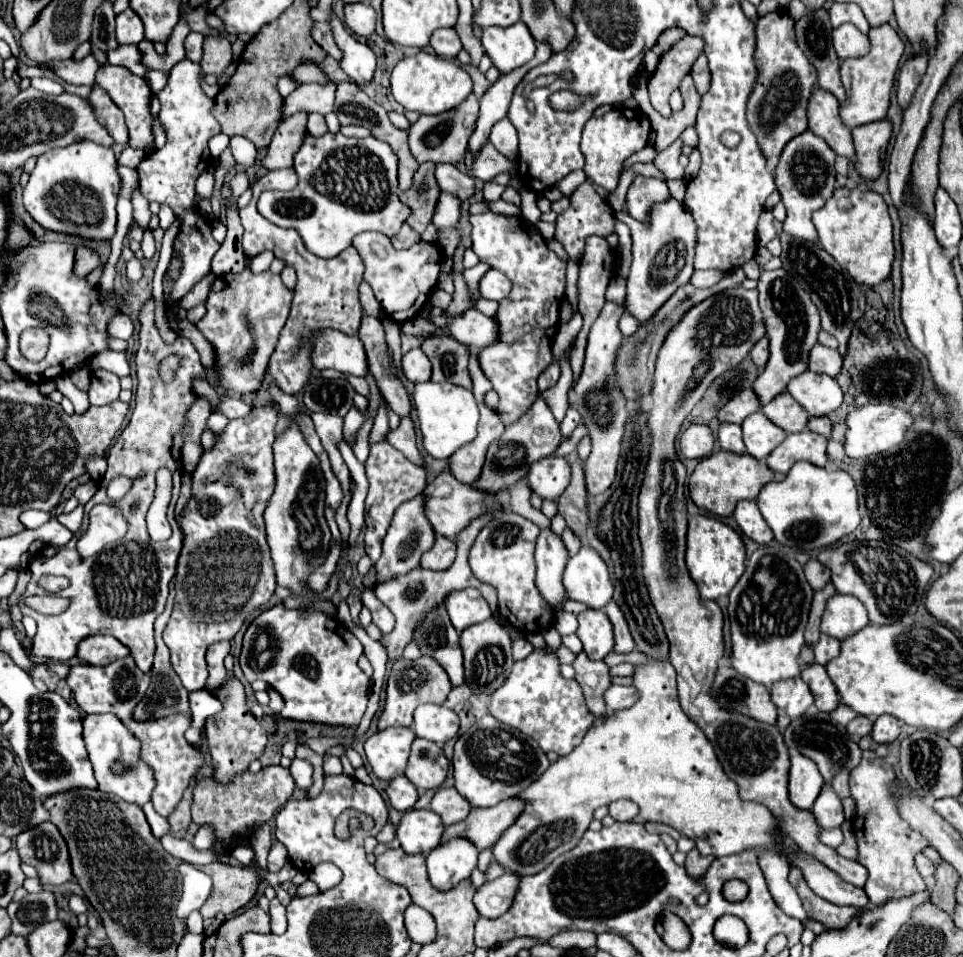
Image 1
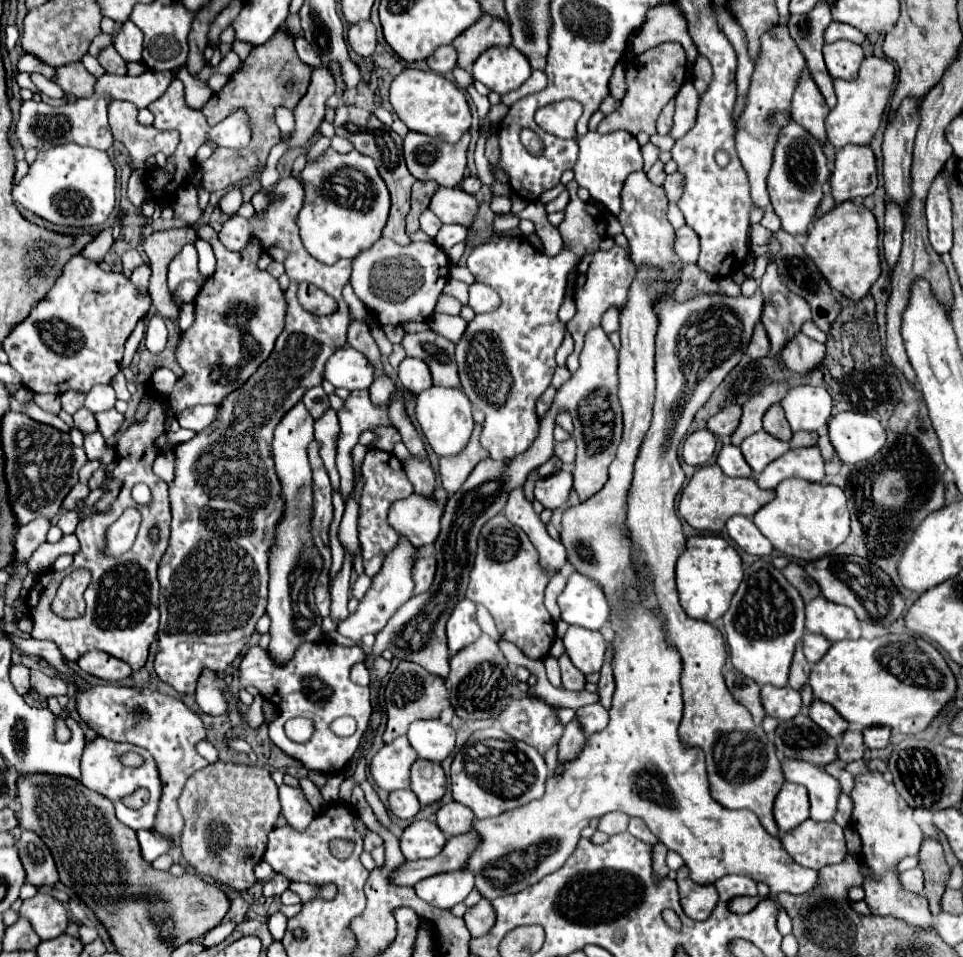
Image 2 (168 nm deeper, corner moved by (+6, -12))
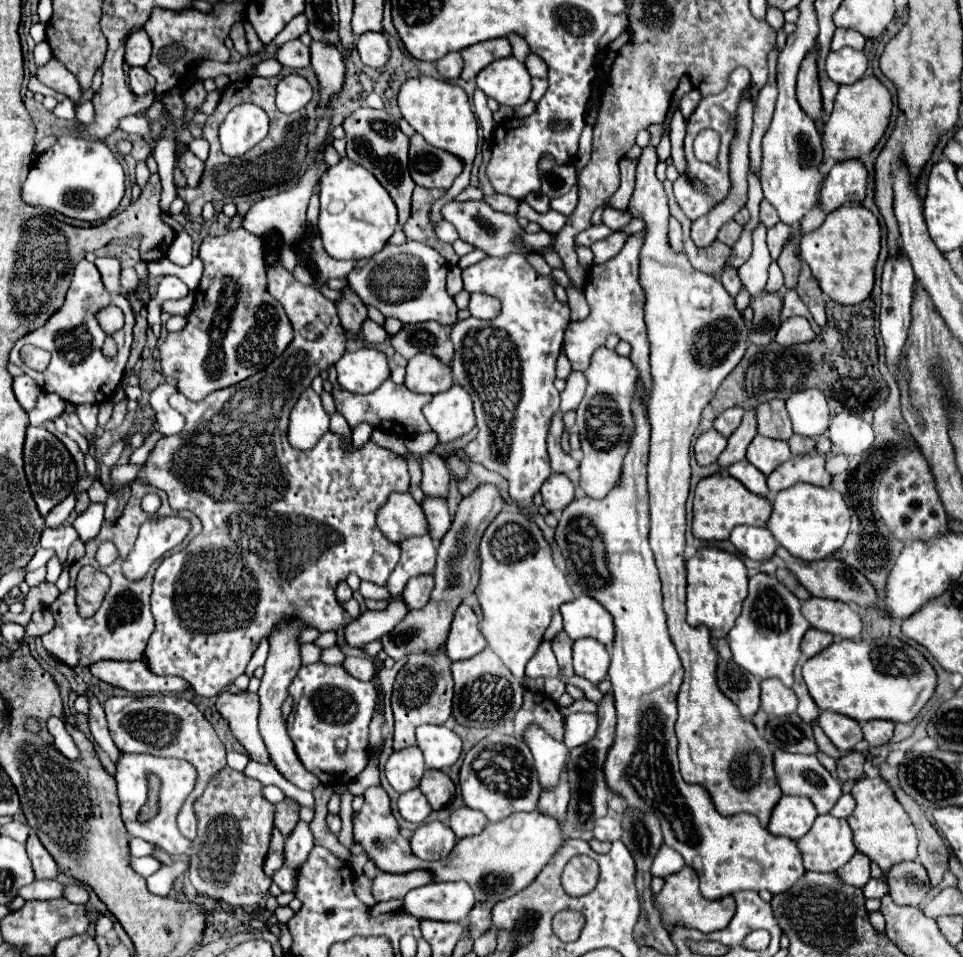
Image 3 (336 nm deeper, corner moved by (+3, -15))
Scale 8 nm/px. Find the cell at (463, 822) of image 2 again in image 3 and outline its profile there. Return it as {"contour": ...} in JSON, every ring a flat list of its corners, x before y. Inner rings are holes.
{"contour":[[463,806,463,808,457,808,451,812,451,824,449,826,457,838,479,834,485,824,487,824,487,818,479,810,471,810,471,808]]}

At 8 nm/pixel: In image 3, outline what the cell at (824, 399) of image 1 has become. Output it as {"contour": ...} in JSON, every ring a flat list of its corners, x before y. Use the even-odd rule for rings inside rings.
{"contour":[[811,388,795,392,787,400,787,410,793,422,793,432,809,438,823,436,829,428,829,406,825,396]]}

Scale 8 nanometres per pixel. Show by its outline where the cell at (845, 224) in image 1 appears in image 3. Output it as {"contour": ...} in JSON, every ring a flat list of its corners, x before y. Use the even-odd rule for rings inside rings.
{"contour":[[841,206,827,214,821,228,803,234,799,244,803,260,809,264,821,290,839,304,859,304,871,296,873,274,881,250,879,222,863,206]]}

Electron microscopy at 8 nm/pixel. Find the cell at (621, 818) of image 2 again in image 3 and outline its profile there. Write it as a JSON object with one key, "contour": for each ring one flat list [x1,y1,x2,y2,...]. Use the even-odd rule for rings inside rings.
{"contour":[[605,816,605,818,599,818,595,822,595,828,593,828,593,834,597,840,609,840,609,842,615,842,621,838,623,834,623,828,621,828,621,820,617,820,615,816]]}

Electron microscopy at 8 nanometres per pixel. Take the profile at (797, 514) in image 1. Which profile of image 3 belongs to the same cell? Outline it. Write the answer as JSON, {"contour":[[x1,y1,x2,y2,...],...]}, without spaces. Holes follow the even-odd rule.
{"contour":[[801,482,787,490,777,492,767,528,779,546,787,548,797,558,811,562,823,560,837,552,849,534,849,524,851,524,849,508,837,490]]}

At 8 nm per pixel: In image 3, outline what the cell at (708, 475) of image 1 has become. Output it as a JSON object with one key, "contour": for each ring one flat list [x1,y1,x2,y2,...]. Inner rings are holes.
{"contour":[[715,472,699,480,693,498,693,536,703,540,727,540,731,530,739,524,765,526,771,516,773,504,769,498,749,492,739,480,727,472]]}

